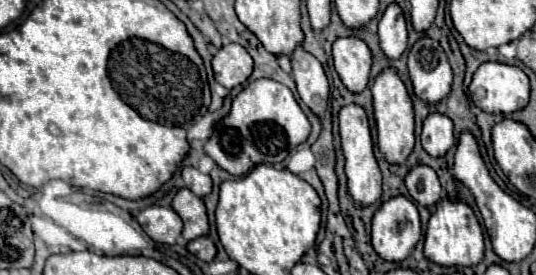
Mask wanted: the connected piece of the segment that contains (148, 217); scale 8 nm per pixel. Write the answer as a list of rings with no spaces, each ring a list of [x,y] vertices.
[[[147,207],[137,215],[137,221],[155,243],[173,245],[183,231],[181,217],[171,207]]]

